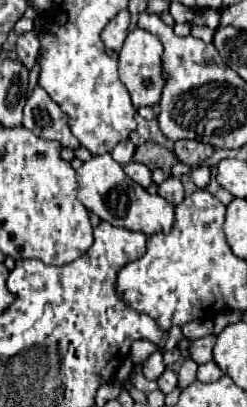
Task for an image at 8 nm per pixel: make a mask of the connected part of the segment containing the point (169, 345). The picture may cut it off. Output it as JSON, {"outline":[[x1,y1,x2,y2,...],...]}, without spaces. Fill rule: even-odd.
{"outline":[[178,326,172,327,168,333,168,340,163,349,160,349,162,353,165,353,167,350,173,349,177,345,177,343,184,338,182,330]]}

